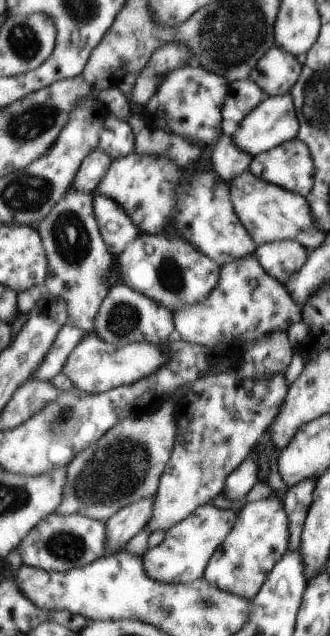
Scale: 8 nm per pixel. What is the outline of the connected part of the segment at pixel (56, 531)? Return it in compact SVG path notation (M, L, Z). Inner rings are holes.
M54 512L26 535L17 551L27 566L49 572L67 572L87 566L108 555L105 551L105 524L82 514L64 515Z

